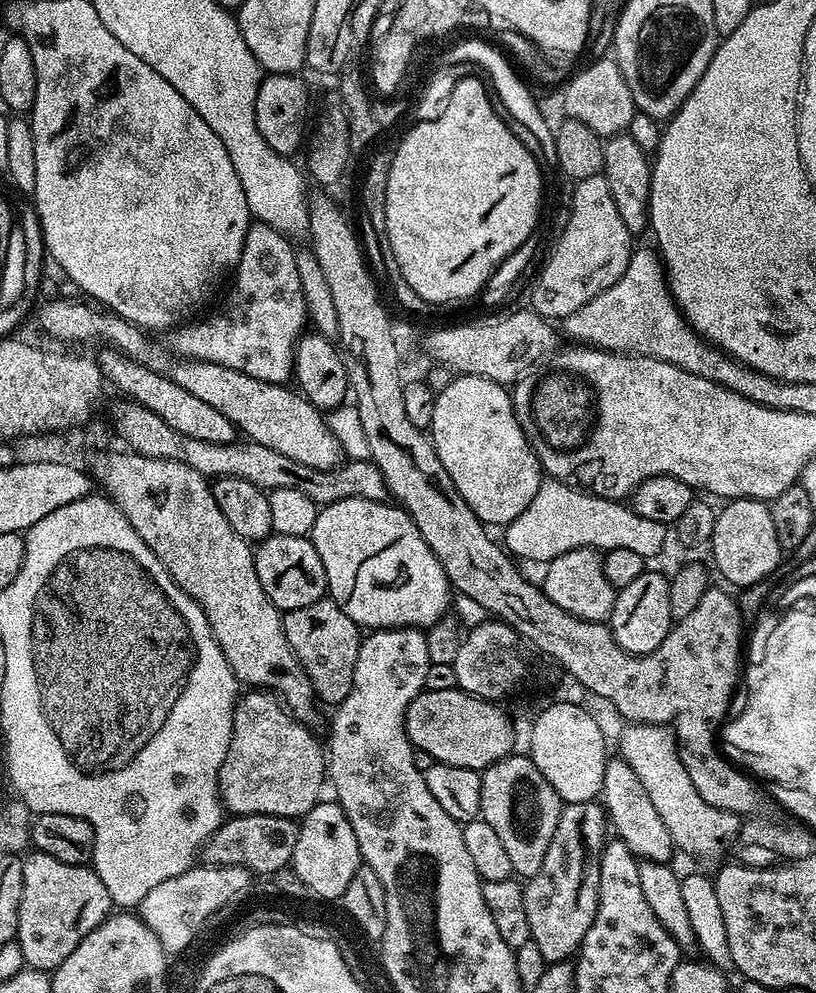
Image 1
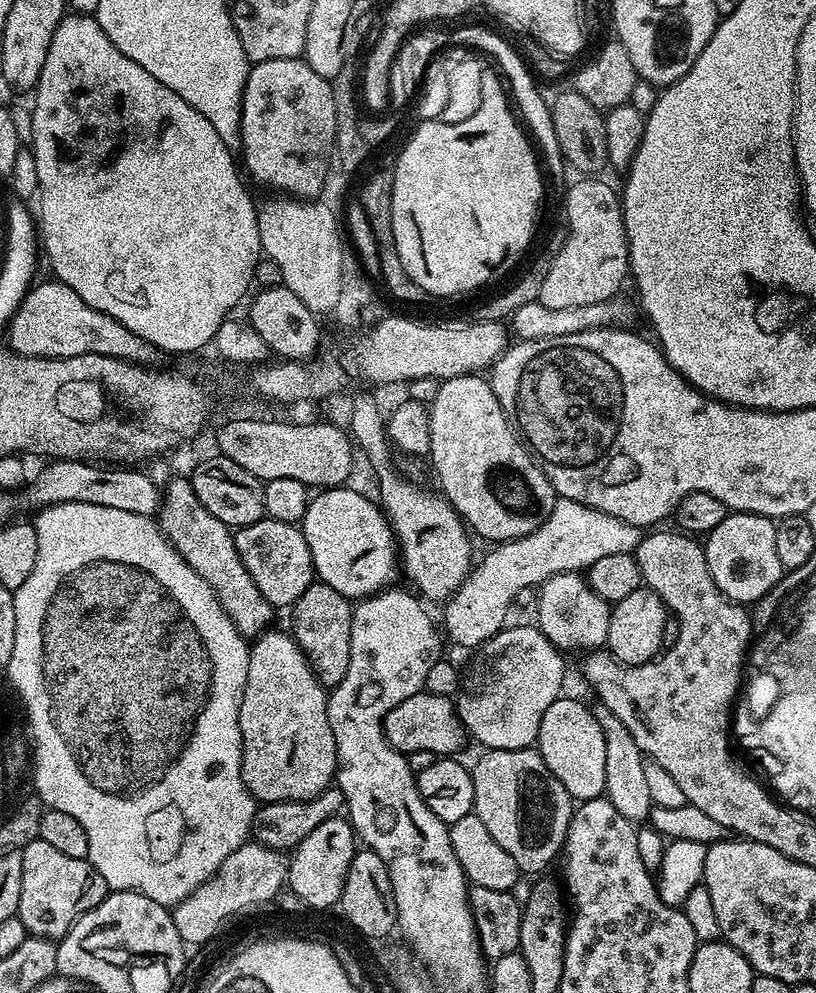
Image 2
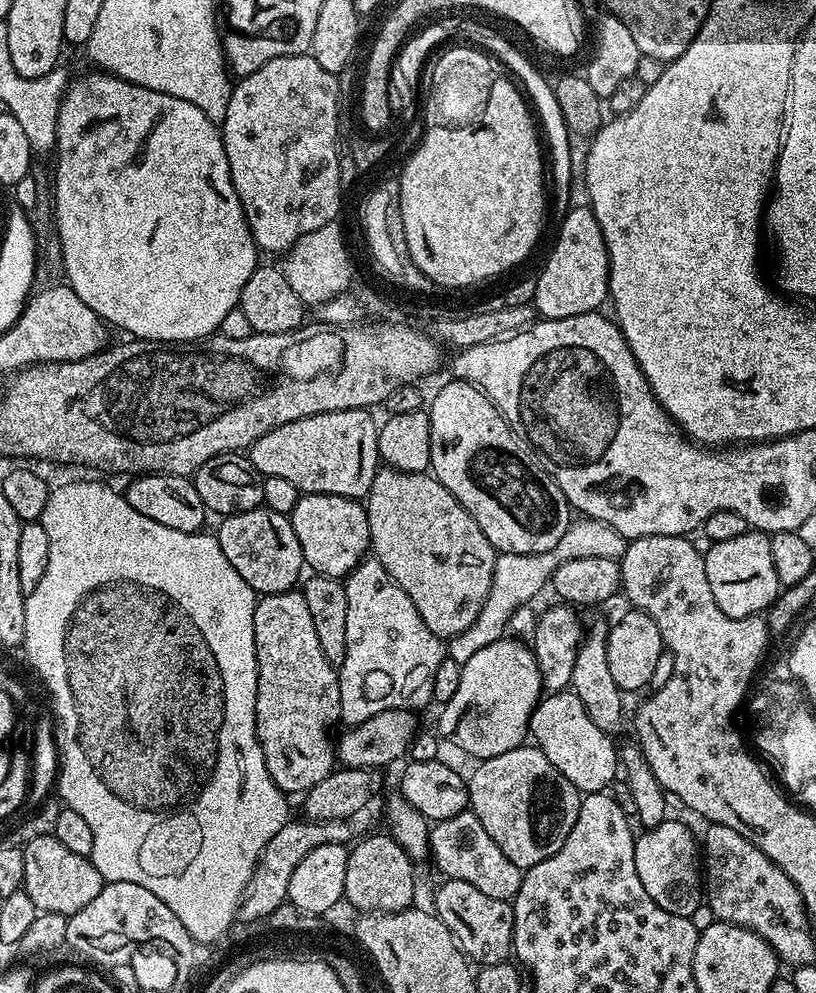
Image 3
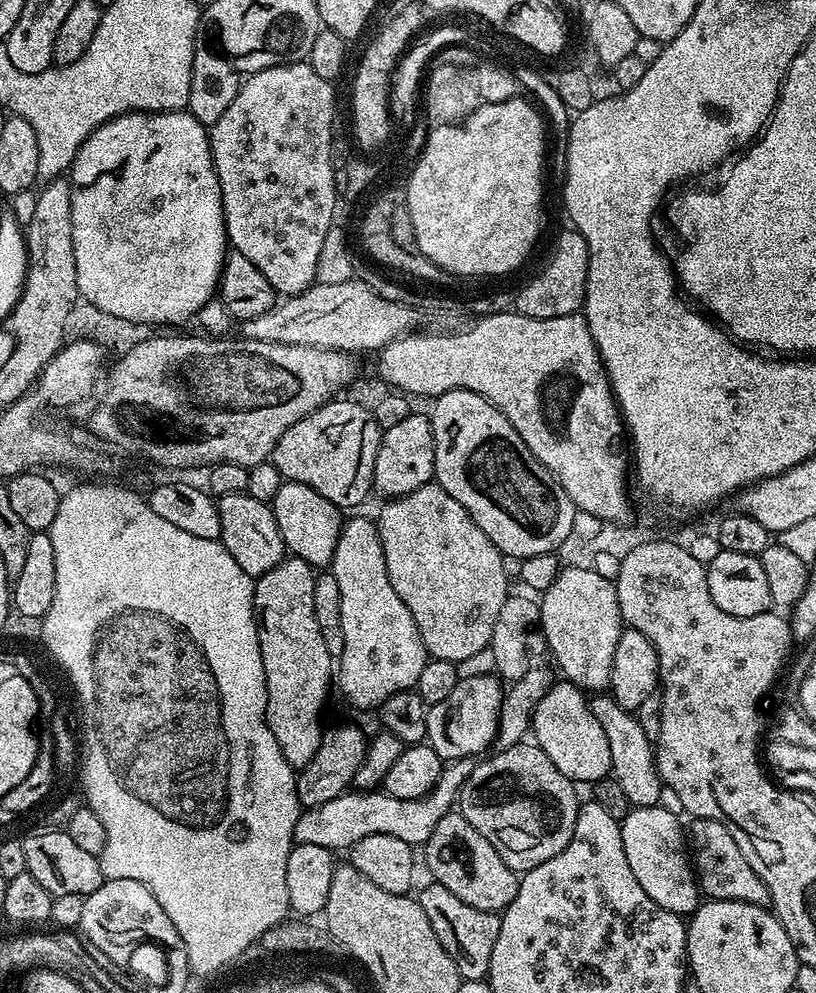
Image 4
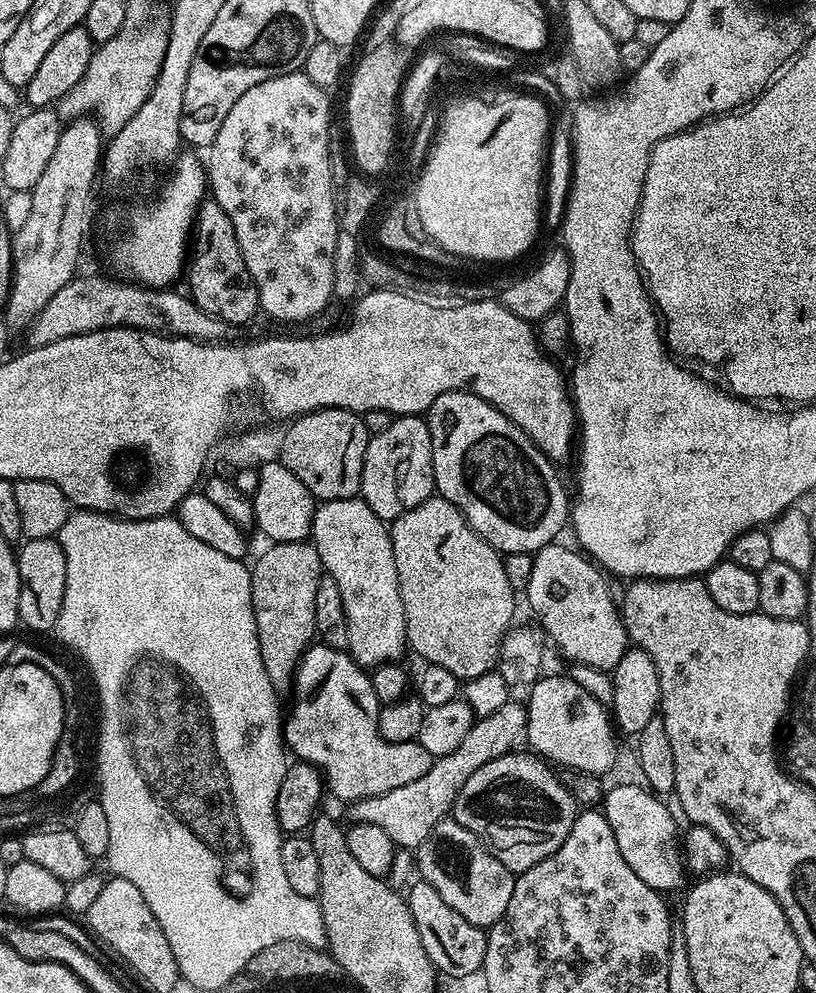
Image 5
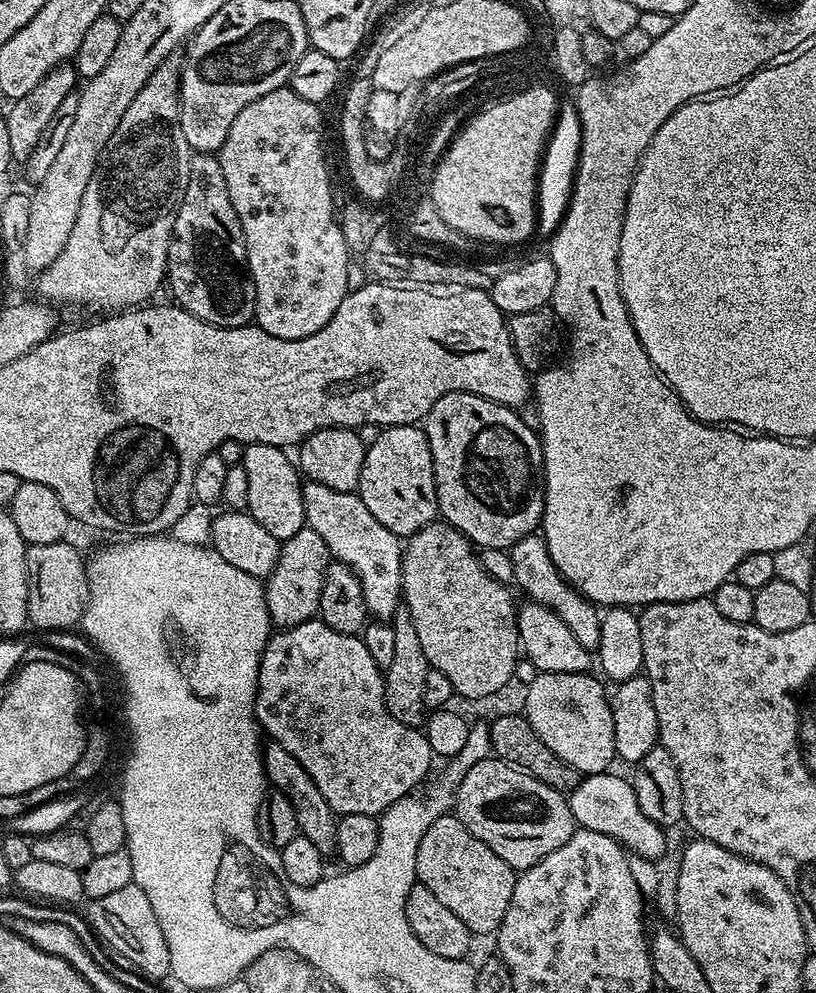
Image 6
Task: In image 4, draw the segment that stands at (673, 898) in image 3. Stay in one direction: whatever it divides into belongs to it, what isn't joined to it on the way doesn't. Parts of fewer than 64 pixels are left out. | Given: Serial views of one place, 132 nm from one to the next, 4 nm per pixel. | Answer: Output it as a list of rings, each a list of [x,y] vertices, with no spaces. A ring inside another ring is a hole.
[[[665,806],[632,808],[629,816],[620,825],[622,846],[626,850],[626,862],[638,878],[638,886],[666,910],[681,918],[691,917],[702,903],[696,873],[686,851],[686,836],[682,824]]]

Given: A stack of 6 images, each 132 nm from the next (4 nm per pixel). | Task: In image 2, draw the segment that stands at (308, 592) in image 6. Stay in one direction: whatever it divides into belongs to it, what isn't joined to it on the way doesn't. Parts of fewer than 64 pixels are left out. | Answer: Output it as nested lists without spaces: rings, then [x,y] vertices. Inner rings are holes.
[[[265,630],[248,650],[246,690],[239,714],[242,778],[260,804],[320,796],[336,774],[336,743],[328,717],[329,693],[308,665],[295,636]]]

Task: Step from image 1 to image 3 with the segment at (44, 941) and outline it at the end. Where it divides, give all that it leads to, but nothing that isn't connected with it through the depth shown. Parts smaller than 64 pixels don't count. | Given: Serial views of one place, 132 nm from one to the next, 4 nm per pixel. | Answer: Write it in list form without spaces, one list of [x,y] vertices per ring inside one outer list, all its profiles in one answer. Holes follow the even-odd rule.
[[[54,835],[34,838],[23,850],[26,874],[22,891],[30,894],[37,913],[73,916],[75,912],[82,910],[82,906],[94,902],[94,898],[98,898],[98,894],[104,889],[106,881],[102,874],[98,874],[91,859],[82,854],[73,854],[67,846],[62,846],[62,842],[58,842]]]

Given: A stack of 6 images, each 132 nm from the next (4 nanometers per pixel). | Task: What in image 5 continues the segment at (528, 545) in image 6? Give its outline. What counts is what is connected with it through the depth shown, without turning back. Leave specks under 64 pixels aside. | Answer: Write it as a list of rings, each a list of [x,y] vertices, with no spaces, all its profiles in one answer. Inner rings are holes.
[[[553,542],[542,546],[533,555],[530,580],[526,589],[528,604],[532,607],[533,614],[540,619],[538,624],[543,635],[560,647],[561,654],[568,662],[594,666],[598,670],[611,673],[612,669],[618,666],[618,662],[622,662],[622,654],[630,647],[628,632],[624,629],[617,601],[616,604],[612,601],[612,592],[608,589],[609,581],[605,573],[585,553],[584,557],[582,553],[575,552],[580,551],[575,547],[567,548],[560,543]]]

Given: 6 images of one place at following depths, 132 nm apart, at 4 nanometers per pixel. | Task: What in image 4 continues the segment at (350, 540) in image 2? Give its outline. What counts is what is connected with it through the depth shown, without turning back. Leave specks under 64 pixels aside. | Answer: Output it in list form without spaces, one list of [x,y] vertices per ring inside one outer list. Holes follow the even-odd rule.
[[[289,480],[281,483],[270,507],[274,514],[274,522],[278,522],[278,534],[282,534],[282,542],[291,555],[302,558],[313,566],[331,565],[345,522],[342,509],[338,505],[322,498],[318,490]]]

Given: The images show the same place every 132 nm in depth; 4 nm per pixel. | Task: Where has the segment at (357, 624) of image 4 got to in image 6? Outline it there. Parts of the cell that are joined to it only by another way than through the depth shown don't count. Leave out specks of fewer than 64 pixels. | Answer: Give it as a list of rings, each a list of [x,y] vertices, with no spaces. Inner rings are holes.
[[[308,480],[303,485],[304,523],[314,530],[314,534],[322,534],[322,542],[326,542],[329,557],[333,561],[350,566],[362,582],[362,598],[366,600],[369,617],[391,618],[396,615],[402,604],[400,587],[402,578],[402,558],[404,550],[401,537],[386,530],[370,510],[366,510],[366,502],[356,492],[330,490],[330,486],[322,486],[318,482]]]

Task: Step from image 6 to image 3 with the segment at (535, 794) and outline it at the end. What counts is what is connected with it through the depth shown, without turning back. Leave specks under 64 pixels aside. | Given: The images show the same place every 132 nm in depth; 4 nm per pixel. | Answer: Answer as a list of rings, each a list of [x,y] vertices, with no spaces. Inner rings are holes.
[[[521,746],[507,750],[498,757],[490,757],[480,761],[480,765],[474,776],[466,782],[468,785],[468,808],[482,822],[486,834],[494,838],[494,843],[518,866],[521,870],[527,870],[538,866],[550,854],[558,854],[562,850],[562,842],[570,834],[574,826],[574,818],[578,818],[578,810],[582,794],[576,789],[563,774],[557,770],[542,754],[542,750],[535,746]]]

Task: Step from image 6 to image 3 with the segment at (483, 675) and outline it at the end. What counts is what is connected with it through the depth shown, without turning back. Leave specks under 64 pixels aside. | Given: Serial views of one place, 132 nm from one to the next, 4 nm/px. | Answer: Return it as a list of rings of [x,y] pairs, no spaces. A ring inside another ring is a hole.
[[[381,466],[376,469],[374,482],[366,497],[368,529],[370,530],[371,555],[410,594],[422,622],[441,638],[462,634],[482,610],[490,594],[490,582],[494,578],[494,562],[498,555],[496,547],[482,534],[478,522],[470,518],[468,511],[460,505],[458,498],[442,486],[435,476],[428,472],[403,472],[397,468]]]

